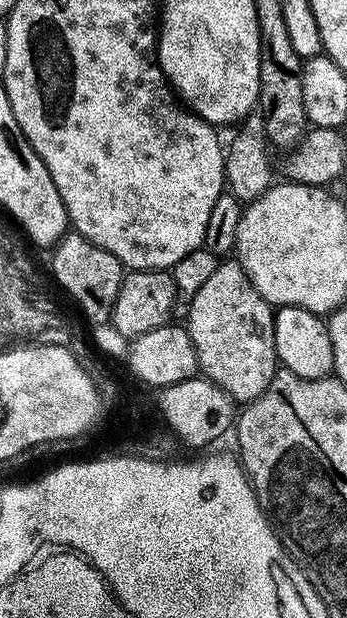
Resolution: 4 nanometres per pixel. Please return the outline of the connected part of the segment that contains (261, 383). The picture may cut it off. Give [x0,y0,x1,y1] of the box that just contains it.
[185,260,279,404]

